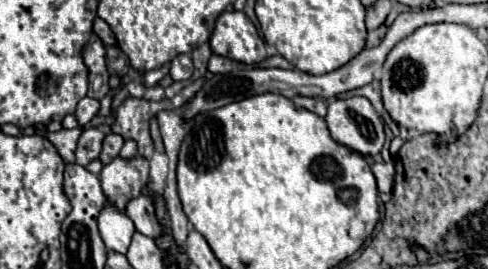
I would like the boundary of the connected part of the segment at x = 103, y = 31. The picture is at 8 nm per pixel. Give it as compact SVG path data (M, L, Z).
M95 18L93 20L93 32L103 40L103 44L115 44L115 36L113 36L109 24L105 24L105 20Z

